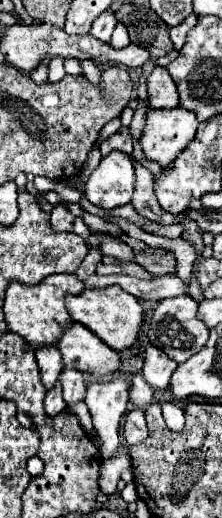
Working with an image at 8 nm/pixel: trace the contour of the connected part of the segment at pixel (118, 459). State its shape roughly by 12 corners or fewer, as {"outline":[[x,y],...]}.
{"outline":[[126,451],[106,459],[100,469],[100,489],[106,495],[116,491],[120,473],[130,469]]}

